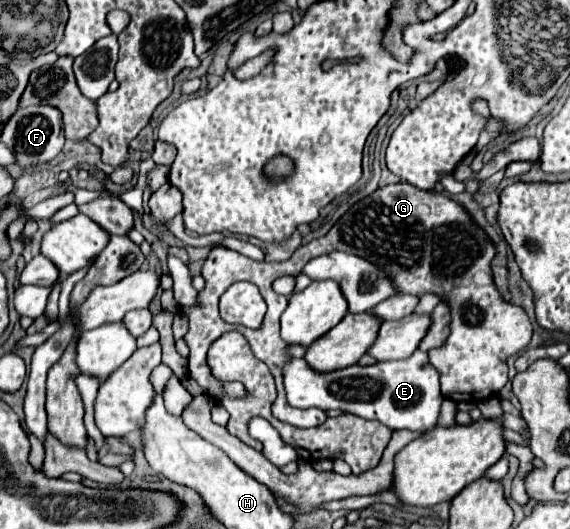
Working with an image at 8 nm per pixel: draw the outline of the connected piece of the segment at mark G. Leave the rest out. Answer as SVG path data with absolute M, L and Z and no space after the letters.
M389 184L377 188L373 194L355 202L335 226L317 240L299 246L297 252L285 262L255 262L235 250L213 248L203 264L205 288L197 296L197 306L181 308L189 318L189 330L184 336L191 352L188 357L188 372L203 388L213 394L227 392L231 396L243 396L241 386L219 386L213 380L207 366L207 348L225 332L239 330L229 326L219 314L221 294L237 280L253 282L261 288L261 296L267 302L267 316L263 328L256 330L240 327L253 354L265 362L275 376L279 396L273 402L273 416L293 424L297 428L313 428L327 420L323 410L299 410L291 408L285 400L283 388L283 366L291 360L287 354L289 344L279 336L279 316L287 308L287 300L279 300L279 294L273 292L271 284L279 276L299 276L301 268L315 256L341 250L355 256L361 256L379 268L383 268L391 280L397 284L401 294L421 296L425 292L435 292L449 302L451 308L451 334L441 348L429 350L429 360L441 376L441 392L453 402L481 402L507 384L507 358L515 352L527 348L531 340L531 322L527 312L521 306L509 304L501 298L491 272L491 260L497 254L491 238L473 222L467 208L443 194L425 192L411 184Z

